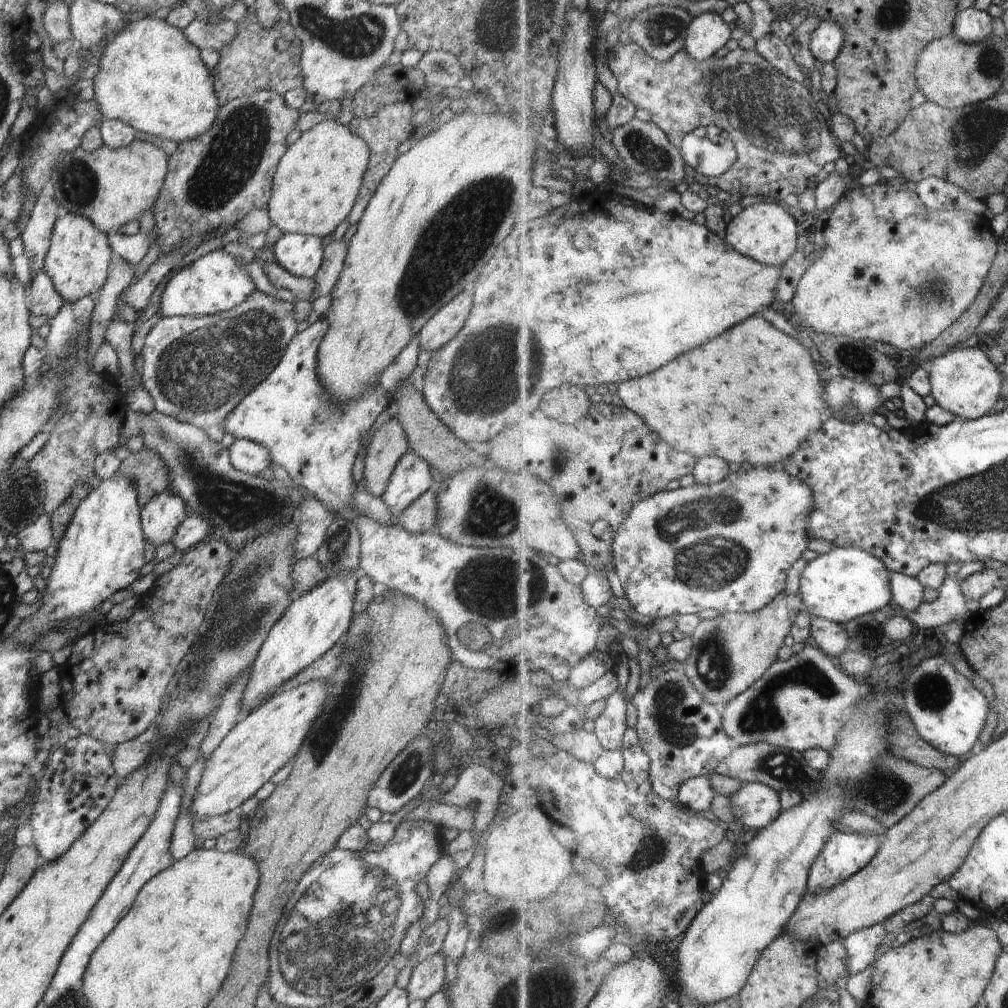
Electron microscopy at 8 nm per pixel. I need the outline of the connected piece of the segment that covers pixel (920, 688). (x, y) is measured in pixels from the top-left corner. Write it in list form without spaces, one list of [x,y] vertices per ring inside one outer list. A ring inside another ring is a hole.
[[[935,654],[913,668],[905,696],[905,707],[924,740],[944,754],[958,757],[969,756],[978,744],[992,710],[990,700],[942,654]]]

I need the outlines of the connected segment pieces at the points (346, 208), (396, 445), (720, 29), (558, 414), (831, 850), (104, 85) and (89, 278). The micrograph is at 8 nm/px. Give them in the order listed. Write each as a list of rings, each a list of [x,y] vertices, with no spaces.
[[[322,121],[312,130],[302,133],[300,139],[288,147],[284,156],[279,160],[276,174],[272,183],[272,192],[268,202],[268,216],[272,224],[283,234],[303,234],[324,238],[346,221],[356,197],[360,192],[364,173],[369,160],[368,145],[354,136],[342,121]]]
[[[397,417],[384,422],[367,446],[360,490],[381,497],[394,472],[396,462],[406,454],[408,447],[407,434]]]
[[[703,13],[689,28],[687,48],[696,60],[707,61],[732,39],[732,28],[720,14]]]
[[[563,384],[544,396],[540,412],[566,424],[578,424],[590,416],[593,407],[590,397],[579,385]]]
[[[835,829],[835,835],[832,836],[831,842],[824,848],[823,854],[820,855],[815,866],[812,867],[809,891],[820,894],[824,890],[836,888],[838,884],[847,883],[848,880],[856,876],[863,868],[866,868],[879,855],[882,843],[883,839],[876,838],[872,834],[843,833]]]
[[[155,16],[125,26],[124,30],[106,42],[98,61],[95,61],[99,71],[92,79],[93,98],[103,118],[124,121],[135,131],[152,134],[162,140],[174,140],[176,144],[204,134],[216,120],[219,100],[214,92],[212,72],[200,59],[200,52],[201,49],[186,40],[183,31],[172,28],[171,24]]]
[[[67,213],[56,219],[42,271],[52,280],[56,292],[65,301],[76,302],[84,296],[96,297],[106,284],[108,268],[114,259],[107,233],[96,228],[85,216]]]

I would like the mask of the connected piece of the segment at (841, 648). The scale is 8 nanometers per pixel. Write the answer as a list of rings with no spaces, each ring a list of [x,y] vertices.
[[[814,616],[812,630],[819,647],[829,655],[841,656],[850,648],[850,634],[841,623]]]

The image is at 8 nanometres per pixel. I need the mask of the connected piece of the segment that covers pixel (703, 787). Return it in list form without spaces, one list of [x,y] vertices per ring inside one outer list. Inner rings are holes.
[[[699,776],[683,784],[679,802],[693,812],[706,812],[713,808],[718,794],[714,790],[711,776]]]

